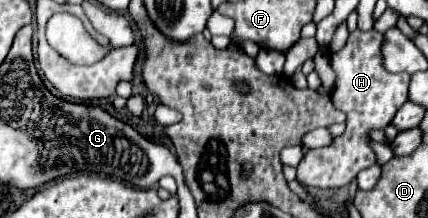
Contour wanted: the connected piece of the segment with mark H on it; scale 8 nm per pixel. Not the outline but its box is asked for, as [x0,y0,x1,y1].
[296,31,410,189]

